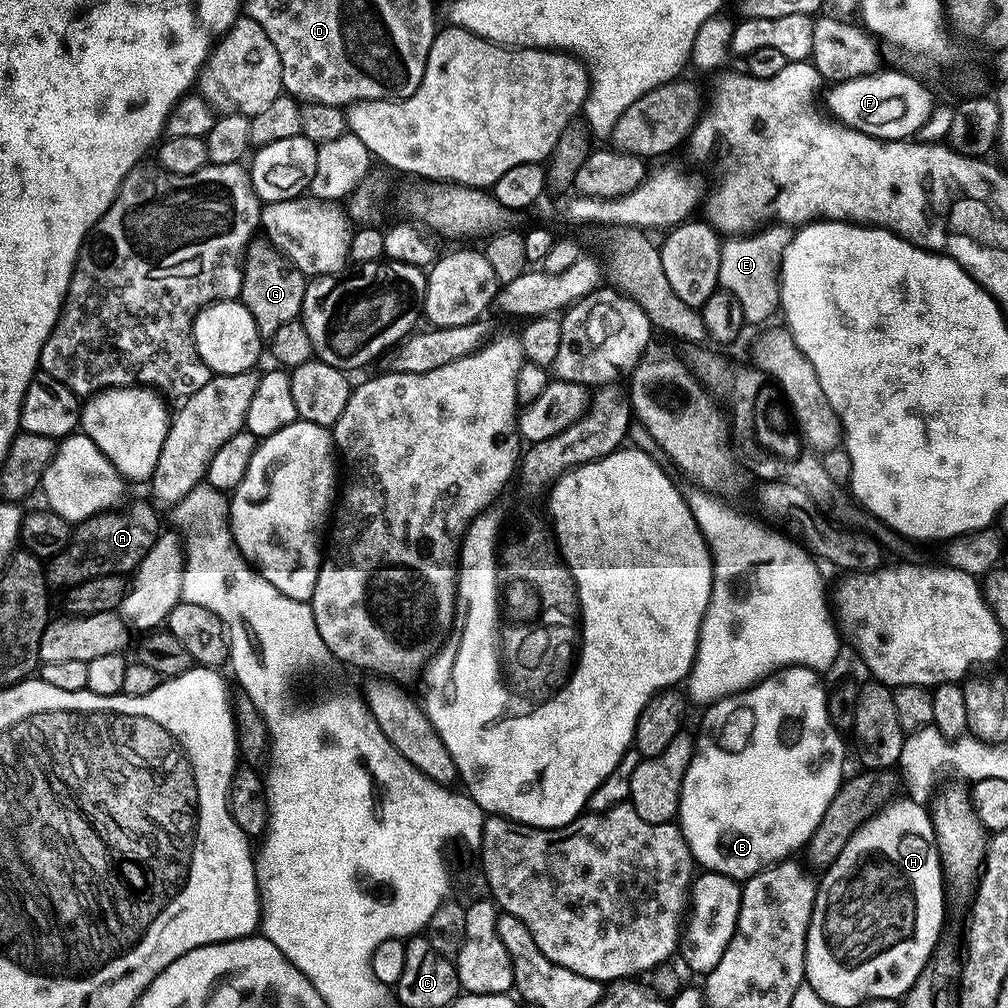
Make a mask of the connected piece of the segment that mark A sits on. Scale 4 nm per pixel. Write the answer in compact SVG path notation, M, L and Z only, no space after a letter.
M151 503L130 504L123 510L99 512L75 525L67 546L47 561L49 585L56 587L57 584L57 589L63 590L99 576L135 572L142 558L146 558L156 539L162 535L162 527L160 528L160 520L156 517L157 509Z

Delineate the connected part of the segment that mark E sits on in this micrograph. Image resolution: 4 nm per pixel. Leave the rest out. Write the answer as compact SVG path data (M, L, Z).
M782 223L750 237L732 236L721 243L719 258L719 285L734 294L742 304L747 323L760 324L779 309L780 291L778 271L782 254L790 244L793 231Z

